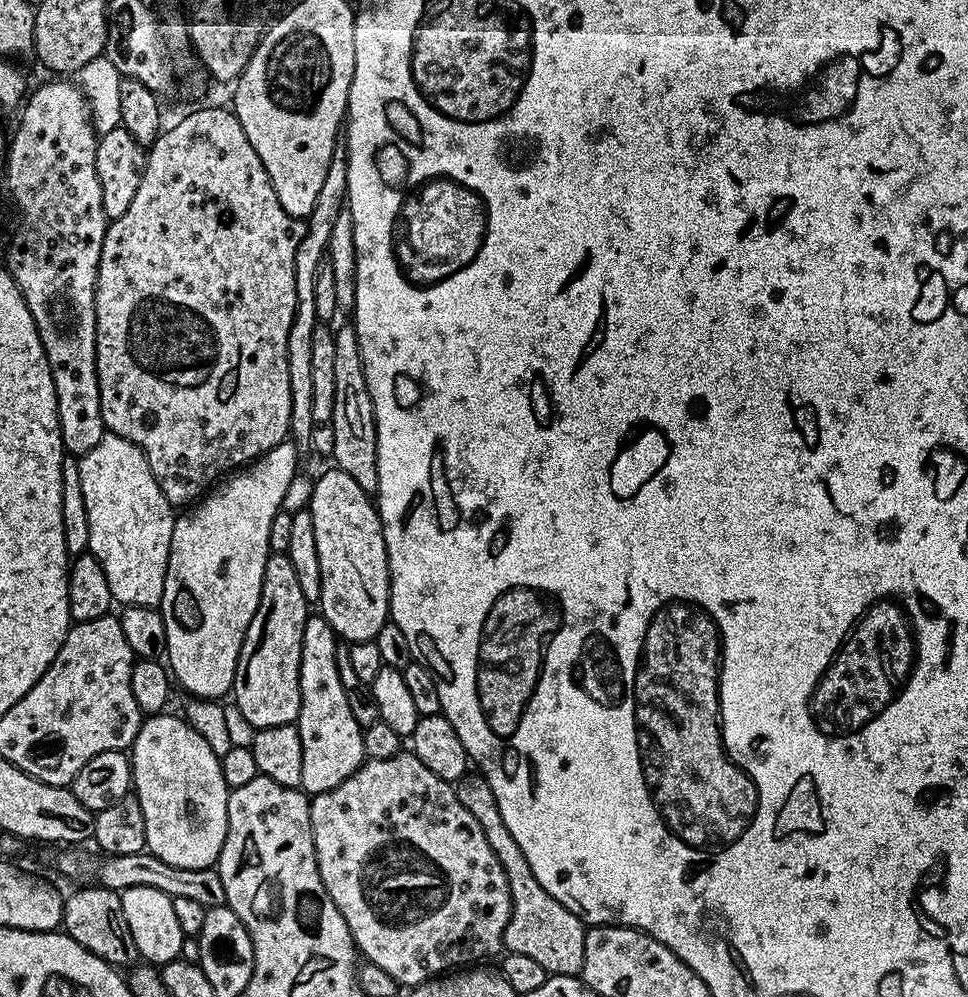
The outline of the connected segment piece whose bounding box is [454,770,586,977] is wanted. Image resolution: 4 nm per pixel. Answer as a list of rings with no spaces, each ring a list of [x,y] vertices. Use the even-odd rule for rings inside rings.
[[[472,770],[461,780],[455,781],[454,787],[458,802],[462,802],[462,806],[474,814],[478,826],[482,826],[482,834],[486,834],[486,842],[490,842],[490,850],[498,854],[498,862],[502,862],[502,870],[506,870],[512,913],[504,931],[504,948],[508,952],[534,958],[549,974],[579,977],[584,971],[584,921],[566,910],[562,902],[550,898],[546,890],[542,890],[542,882],[534,878],[534,870],[530,870],[530,862],[526,862],[522,846],[514,842],[514,834],[510,834],[510,829],[506,827],[502,810],[498,810],[498,798],[494,798],[494,790],[490,790],[490,782],[486,782],[479,771]]]

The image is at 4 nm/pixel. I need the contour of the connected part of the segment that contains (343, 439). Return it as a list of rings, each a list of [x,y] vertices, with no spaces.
[[[345,326],[335,331],[334,342],[334,450],[330,460],[342,469],[362,491],[375,493],[378,486],[378,442],[376,441],[376,415],[364,373],[362,354],[358,346],[355,327]]]

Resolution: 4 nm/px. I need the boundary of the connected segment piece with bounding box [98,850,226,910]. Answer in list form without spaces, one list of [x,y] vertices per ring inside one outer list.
[[[150,851],[138,854],[122,854],[121,856],[104,856],[100,864],[99,887],[109,888],[115,892],[125,892],[134,886],[150,886],[154,890],[162,890],[172,898],[190,898],[198,902],[206,910],[219,908],[224,904],[226,890],[222,890],[222,878],[215,867],[210,868],[183,868],[170,866],[170,862],[162,862]]]

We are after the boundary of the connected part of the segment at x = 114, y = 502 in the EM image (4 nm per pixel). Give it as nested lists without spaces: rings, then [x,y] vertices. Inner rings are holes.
[[[105,434],[102,442],[86,455],[79,457],[82,498],[86,502],[86,518],[90,522],[90,538],[87,551],[106,570],[106,582],[110,582],[110,594],[117,605],[159,605],[166,578],[166,566],[170,554],[170,538],[174,530],[174,506],[162,494],[156,475],[150,470],[146,454],[134,442],[121,436]]]

